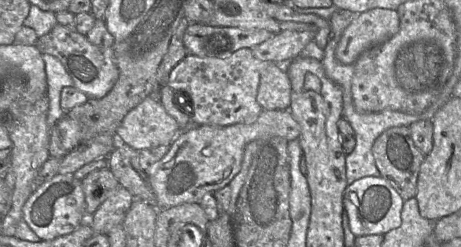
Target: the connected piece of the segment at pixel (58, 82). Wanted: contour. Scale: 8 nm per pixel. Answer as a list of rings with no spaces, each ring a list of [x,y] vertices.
[[[42,54],[42,59],[45,64],[47,96],[49,99],[47,123],[52,126],[66,114],[60,106],[61,90],[65,87],[73,87],[74,83],[56,57],[50,54]]]

